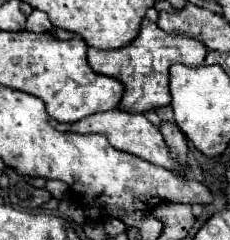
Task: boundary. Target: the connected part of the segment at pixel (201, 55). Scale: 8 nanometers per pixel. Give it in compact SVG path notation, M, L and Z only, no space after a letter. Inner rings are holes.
M143 19L139 37L129 43L127 47L113 49L113 51L99 51L89 47L87 59L95 73L107 75L113 79L119 79L123 83L123 97L119 107L123 111L135 111L135 113L147 113L159 107L165 107L171 103L169 95L169 67L175 63L183 63L189 67L203 65L207 55L207 47L201 41L183 37L183 35L169 35L161 31L155 23L149 19Z

